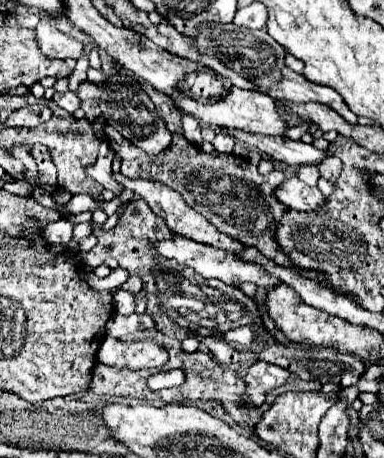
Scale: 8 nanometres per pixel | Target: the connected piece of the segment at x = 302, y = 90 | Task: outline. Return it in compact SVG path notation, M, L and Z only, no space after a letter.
M283 67L283 77L279 83L273 83L267 87L267 95L271 95L275 101L291 101L291 103L323 103L337 111L347 123L357 123L357 115L347 111L347 105L335 91L323 85L313 85L311 81L303 79L299 73L291 71L289 67Z

